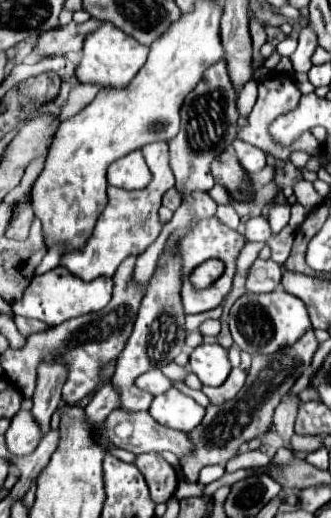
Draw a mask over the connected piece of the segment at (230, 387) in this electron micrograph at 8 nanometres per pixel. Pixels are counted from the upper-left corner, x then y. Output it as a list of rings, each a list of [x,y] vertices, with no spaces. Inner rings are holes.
[[[233,369],[223,385],[219,385],[219,387],[203,387],[203,393],[211,399],[211,403],[223,403],[223,401],[235,397],[235,393],[243,387],[243,383],[245,383],[245,371]]]

